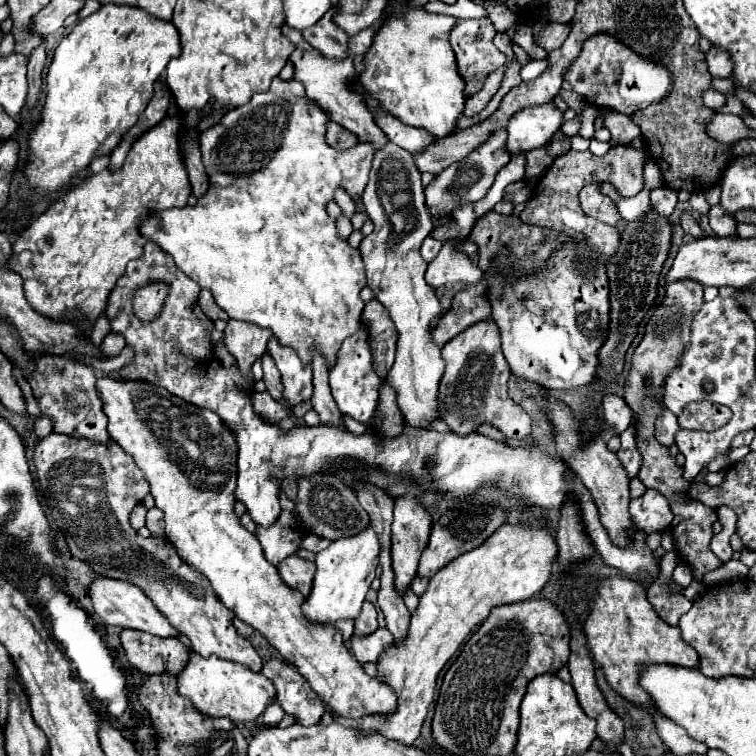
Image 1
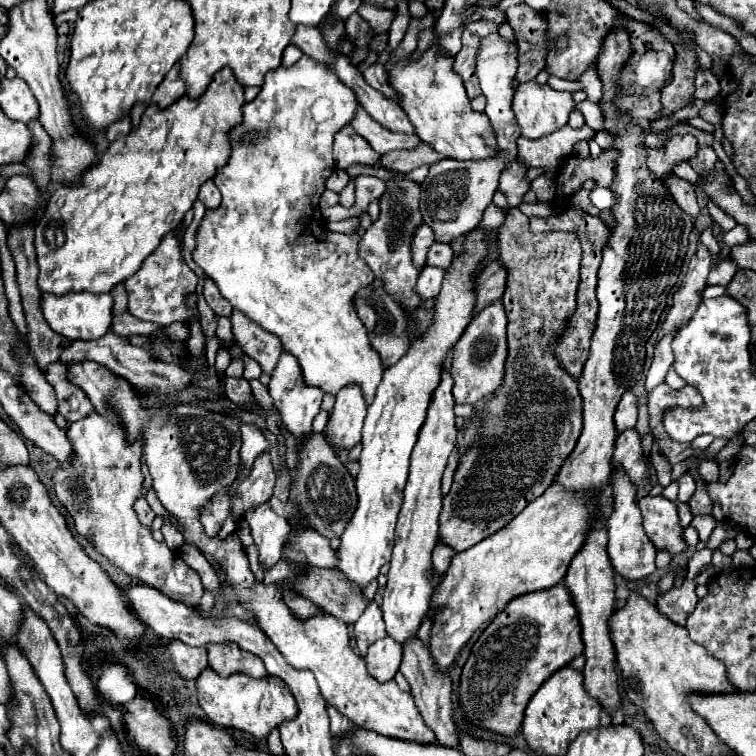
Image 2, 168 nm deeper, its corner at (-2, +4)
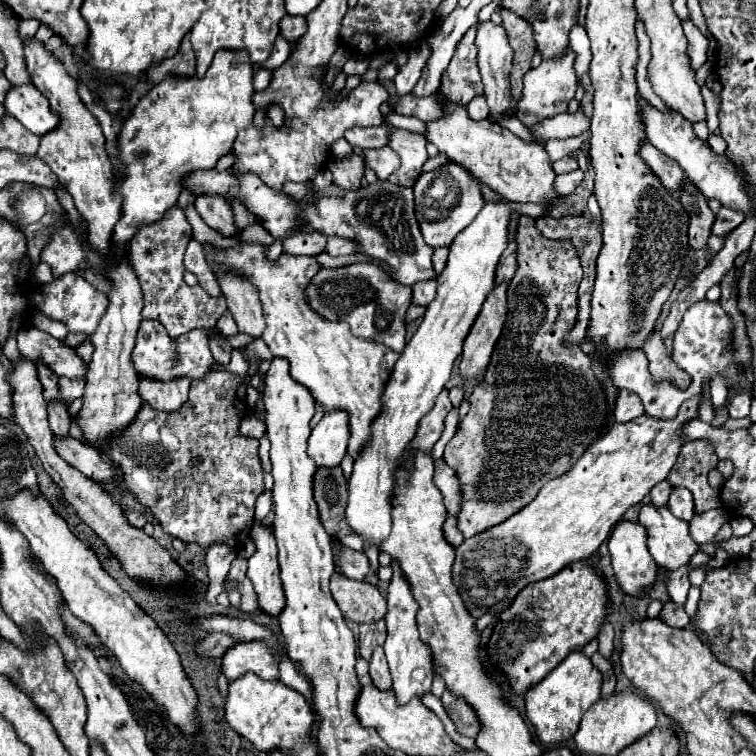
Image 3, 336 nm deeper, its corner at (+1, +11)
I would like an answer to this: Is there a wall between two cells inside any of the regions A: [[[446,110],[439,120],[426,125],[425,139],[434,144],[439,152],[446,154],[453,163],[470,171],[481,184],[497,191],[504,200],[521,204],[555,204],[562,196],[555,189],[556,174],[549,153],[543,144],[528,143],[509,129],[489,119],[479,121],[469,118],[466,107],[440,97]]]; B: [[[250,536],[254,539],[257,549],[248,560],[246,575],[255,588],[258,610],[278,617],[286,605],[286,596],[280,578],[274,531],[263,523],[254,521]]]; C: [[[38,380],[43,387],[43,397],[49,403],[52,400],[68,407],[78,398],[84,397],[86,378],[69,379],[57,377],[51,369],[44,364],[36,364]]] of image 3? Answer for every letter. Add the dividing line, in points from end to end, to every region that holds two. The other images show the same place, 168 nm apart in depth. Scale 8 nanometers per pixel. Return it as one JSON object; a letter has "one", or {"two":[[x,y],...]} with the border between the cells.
{"A":"one","B":"one","C":{"two":[[58,377],[57,391],[67,405]]}}

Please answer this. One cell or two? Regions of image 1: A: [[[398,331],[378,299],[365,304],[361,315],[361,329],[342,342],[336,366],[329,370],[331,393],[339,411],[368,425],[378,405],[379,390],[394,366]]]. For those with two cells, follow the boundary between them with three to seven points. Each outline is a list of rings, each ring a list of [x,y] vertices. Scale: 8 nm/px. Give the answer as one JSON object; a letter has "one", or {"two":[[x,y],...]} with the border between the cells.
{"A":{"two":[[361,324],[365,326],[372,368],[383,379]]}}

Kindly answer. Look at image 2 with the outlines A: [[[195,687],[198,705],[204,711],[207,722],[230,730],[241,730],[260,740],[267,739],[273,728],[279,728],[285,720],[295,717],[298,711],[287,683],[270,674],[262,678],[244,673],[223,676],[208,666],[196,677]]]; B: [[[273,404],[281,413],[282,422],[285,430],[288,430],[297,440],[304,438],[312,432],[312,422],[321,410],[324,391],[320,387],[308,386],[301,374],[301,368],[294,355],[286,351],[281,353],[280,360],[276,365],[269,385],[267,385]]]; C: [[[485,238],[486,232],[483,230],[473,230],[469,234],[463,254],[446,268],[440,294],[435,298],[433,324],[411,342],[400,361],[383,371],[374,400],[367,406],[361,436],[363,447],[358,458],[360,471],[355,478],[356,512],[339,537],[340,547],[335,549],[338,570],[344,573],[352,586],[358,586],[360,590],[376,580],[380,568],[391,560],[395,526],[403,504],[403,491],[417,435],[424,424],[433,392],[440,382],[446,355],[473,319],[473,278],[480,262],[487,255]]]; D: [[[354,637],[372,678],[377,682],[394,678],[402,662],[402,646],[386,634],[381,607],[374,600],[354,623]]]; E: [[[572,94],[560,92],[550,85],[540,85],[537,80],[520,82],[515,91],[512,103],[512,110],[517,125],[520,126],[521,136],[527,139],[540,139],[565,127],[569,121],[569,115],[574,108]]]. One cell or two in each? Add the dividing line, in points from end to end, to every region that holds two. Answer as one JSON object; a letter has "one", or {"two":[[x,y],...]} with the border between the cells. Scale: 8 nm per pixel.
{"A":"one","B":"one","C":"one","D":{"two":[[386,635],[372,642],[367,647],[363,658]]},"E":"one"}

